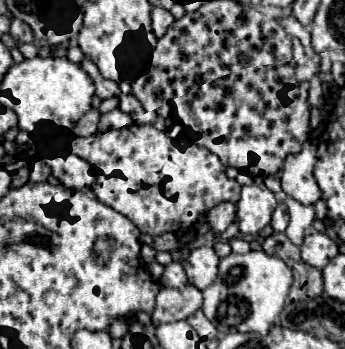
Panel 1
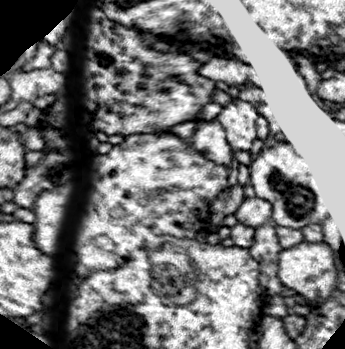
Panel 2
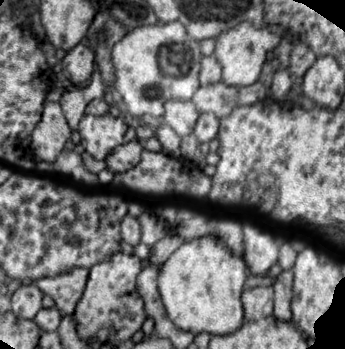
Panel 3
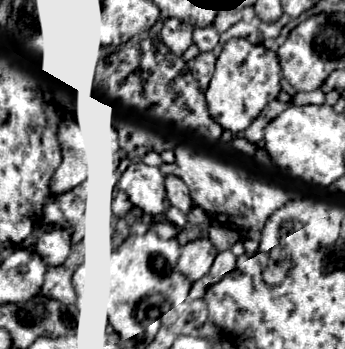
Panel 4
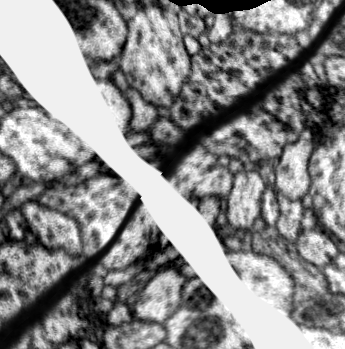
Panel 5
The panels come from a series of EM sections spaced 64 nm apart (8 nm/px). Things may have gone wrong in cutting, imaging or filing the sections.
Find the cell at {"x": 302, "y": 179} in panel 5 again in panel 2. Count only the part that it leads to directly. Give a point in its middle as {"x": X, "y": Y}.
{"x": 235, "y": 72}

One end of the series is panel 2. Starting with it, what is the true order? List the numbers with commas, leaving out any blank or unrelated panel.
2, 3, 4, 1, 5

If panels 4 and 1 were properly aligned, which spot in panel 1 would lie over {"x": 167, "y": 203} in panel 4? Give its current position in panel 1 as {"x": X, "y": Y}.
{"x": 235, "y": 222}

